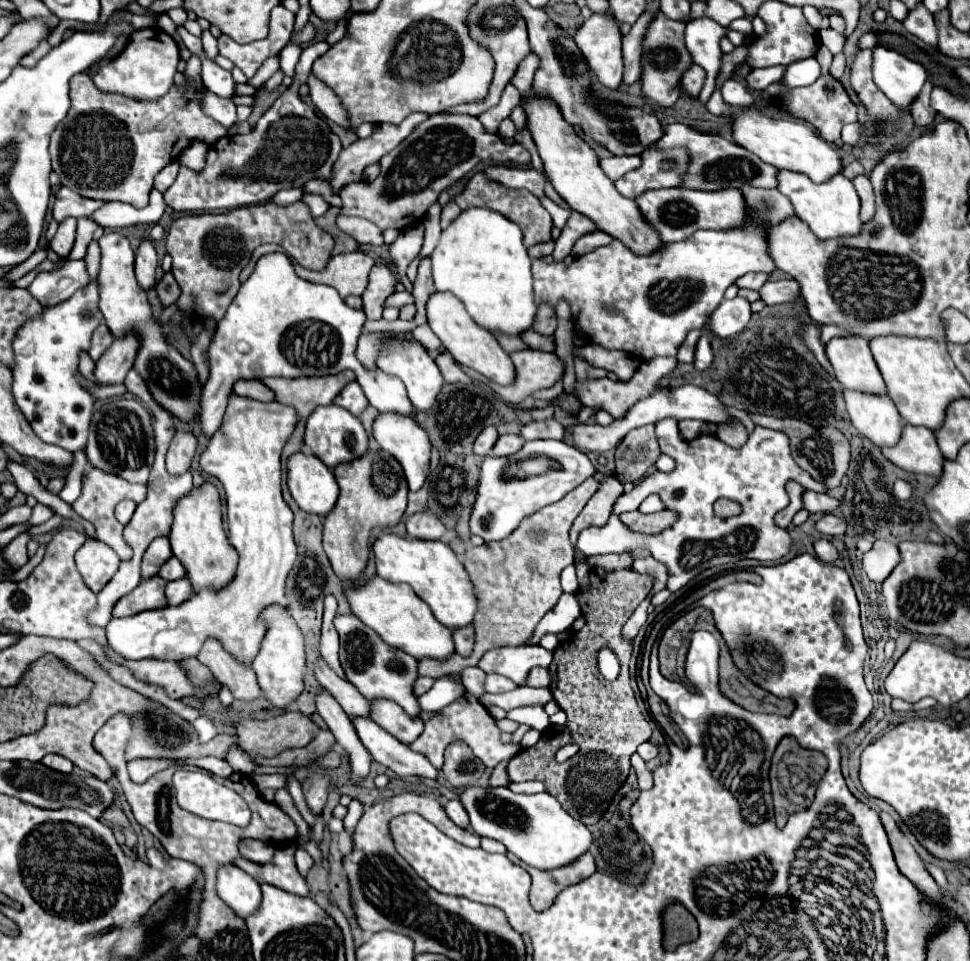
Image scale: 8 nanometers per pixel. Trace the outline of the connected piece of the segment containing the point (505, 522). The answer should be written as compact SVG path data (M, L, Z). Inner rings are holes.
M527 441L523 445L523 449L519 453L515 453L513 457L485 457L481 473L479 473L475 509L471 515L471 533L479 535L485 543L503 541L507 535L513 533L513 529L525 517L537 513L539 509L543 509L551 503L557 503L569 491L579 487L585 479L593 477L595 473L597 473L597 469L591 463L591 459L583 451L571 447L563 441L549 441L549 443ZM533 457L545 457L551 463L555 463L555 467L551 467L547 473L537 475L537 477L521 477L521 475L517 475L515 467L511 467L511 463L509 463L509 459L521 461L521 459L533 459Z

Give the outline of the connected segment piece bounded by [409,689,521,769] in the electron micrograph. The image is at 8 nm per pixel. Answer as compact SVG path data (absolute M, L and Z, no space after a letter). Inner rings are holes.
M467 689L447 707L443 707L437 715L433 715L431 719L425 721L425 729L423 733L409 743L409 747L413 751L423 753L437 769L443 767L443 751L451 741L465 741L473 753L485 763L485 767L495 767L499 761L513 757L517 751L521 751L521 745L513 745L513 743L501 743L501 731L495 725L495 721L491 719L491 715L485 711L485 707L479 703L479 699L475 695L471 695Z

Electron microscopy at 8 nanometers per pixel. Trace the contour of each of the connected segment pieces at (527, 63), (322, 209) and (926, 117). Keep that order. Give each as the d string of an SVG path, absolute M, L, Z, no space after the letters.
M531 53L529 57L525 57L525 59L519 63L519 67L517 67L517 71L515 71L513 79L511 79L511 85L515 85L523 97L529 97L529 93L531 93L533 75L535 75L535 65L539 65L539 57L535 57L535 55Z
M305 193L305 195L303 195L303 201L309 205L313 217L321 217L321 215L325 215L327 209L329 209L329 203L327 203L321 195L317 195L317 193Z
M927 81L927 83L923 85L923 91L921 91L921 95L919 95L919 101L915 101L915 105L911 105L913 121L915 121L915 125L919 125L919 127L929 127L929 125L935 121L935 109L929 107L931 89L933 89L933 85Z

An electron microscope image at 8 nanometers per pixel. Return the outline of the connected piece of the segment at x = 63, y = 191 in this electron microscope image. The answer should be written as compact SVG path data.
M61 187L55 195L55 205L53 205L53 217L57 221L63 221L67 217L87 217L93 211L97 211L99 207L103 207L105 201L95 201L95 199L87 199L77 195L75 191Z

